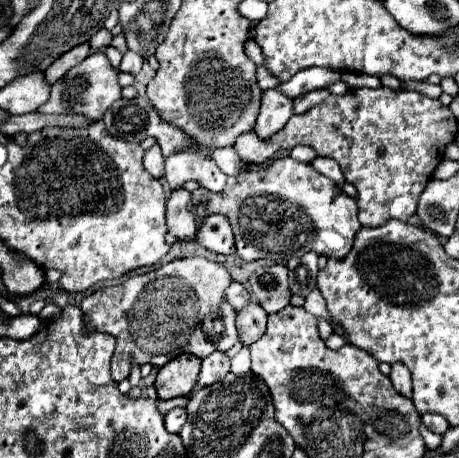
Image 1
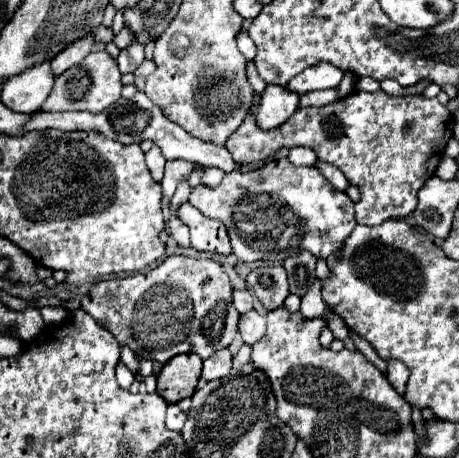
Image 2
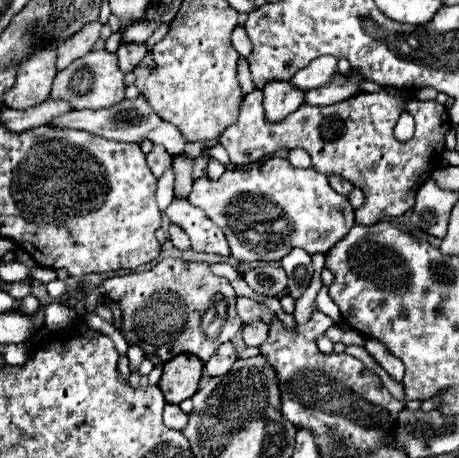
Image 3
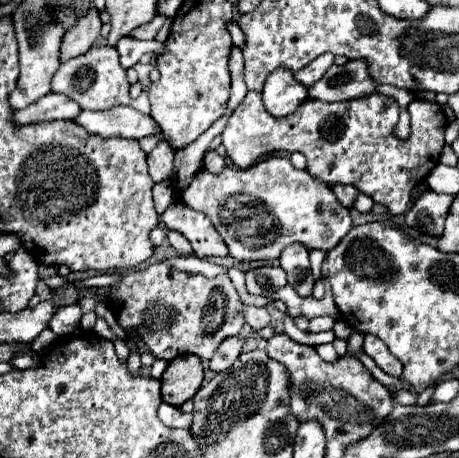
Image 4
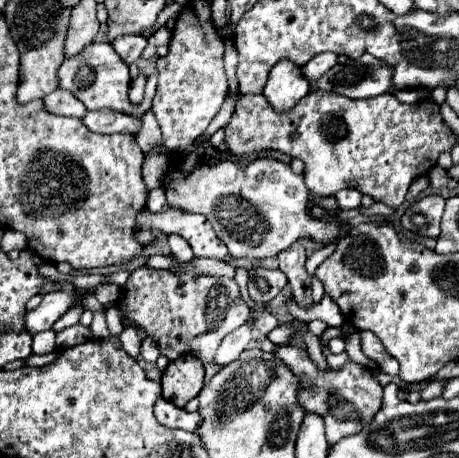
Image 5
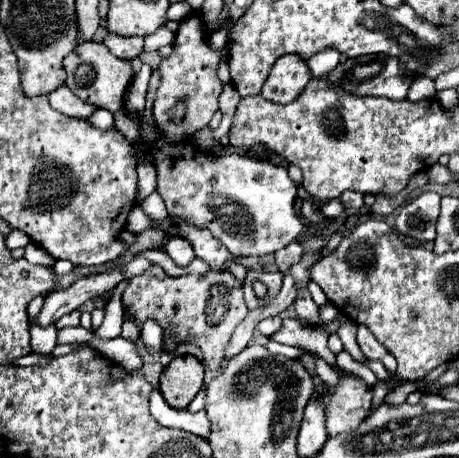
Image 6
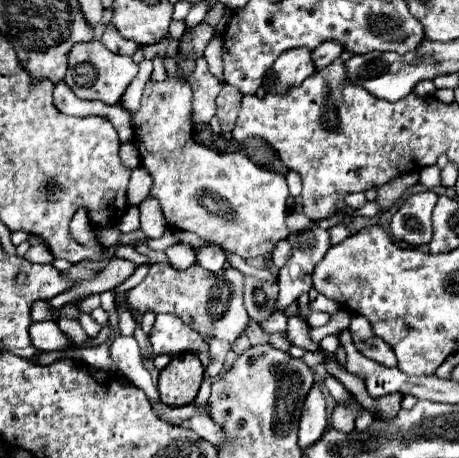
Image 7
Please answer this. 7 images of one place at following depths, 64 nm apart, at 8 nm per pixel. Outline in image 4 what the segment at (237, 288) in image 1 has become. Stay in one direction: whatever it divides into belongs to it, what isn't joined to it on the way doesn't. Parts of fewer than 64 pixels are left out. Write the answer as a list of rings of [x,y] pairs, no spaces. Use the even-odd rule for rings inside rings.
[[[246,306],[246,308],[244,308],[244,316],[246,316],[246,324],[252,326],[254,330],[260,330],[260,328],[270,326],[270,314],[268,314],[266,308]]]

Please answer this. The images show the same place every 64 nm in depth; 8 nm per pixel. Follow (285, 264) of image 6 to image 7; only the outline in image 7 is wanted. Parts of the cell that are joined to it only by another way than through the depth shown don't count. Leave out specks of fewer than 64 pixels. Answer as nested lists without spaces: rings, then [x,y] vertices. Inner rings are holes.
[[[286,240],[278,242],[276,248],[272,250],[272,262],[274,262],[276,266],[284,266],[286,260],[288,260],[288,256],[290,256],[290,246],[288,246],[288,242],[286,242]]]

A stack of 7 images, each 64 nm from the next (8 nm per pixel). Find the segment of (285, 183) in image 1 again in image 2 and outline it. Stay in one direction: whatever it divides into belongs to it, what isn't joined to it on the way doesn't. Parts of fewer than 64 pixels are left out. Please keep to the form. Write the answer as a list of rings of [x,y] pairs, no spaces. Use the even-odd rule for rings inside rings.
[[[288,158],[270,160],[260,168],[224,174],[222,184],[208,188],[198,184],[188,202],[204,216],[226,224],[232,252],[242,262],[284,262],[300,250],[328,258],[336,254],[354,230],[354,202],[332,188],[316,166],[292,166]]]

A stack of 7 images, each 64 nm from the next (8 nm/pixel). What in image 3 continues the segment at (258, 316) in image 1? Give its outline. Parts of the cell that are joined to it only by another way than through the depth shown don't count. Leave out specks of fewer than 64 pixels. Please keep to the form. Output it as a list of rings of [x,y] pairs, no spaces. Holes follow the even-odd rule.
[[[262,320],[246,324],[242,328],[242,338],[248,346],[260,346],[266,340],[266,336],[268,336],[268,324],[264,324]]]

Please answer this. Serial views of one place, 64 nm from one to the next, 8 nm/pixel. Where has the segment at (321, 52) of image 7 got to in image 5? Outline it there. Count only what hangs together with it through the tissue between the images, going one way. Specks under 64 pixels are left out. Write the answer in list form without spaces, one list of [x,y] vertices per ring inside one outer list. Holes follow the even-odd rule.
[[[322,52],[320,56],[314,56],[306,66],[304,66],[304,76],[312,82],[316,82],[324,72],[328,72],[332,66],[336,66],[338,56],[334,52]]]

